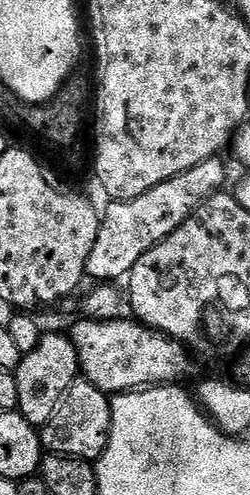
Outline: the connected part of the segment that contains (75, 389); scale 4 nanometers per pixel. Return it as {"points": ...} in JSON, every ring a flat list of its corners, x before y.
{"points":[[77,377,62,393,62,401,46,425,39,428,40,445,47,454,65,455,75,459,95,461,100,458,110,441,111,398,89,379]]}

